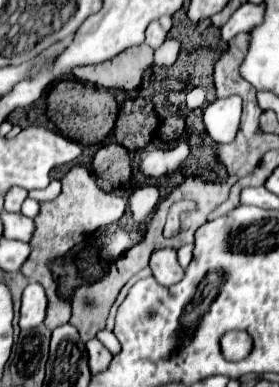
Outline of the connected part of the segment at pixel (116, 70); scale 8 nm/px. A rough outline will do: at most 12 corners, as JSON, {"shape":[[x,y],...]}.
{"shape":[[136,45],[72,75],[106,89],[132,91],[154,65],[154,49]]}

